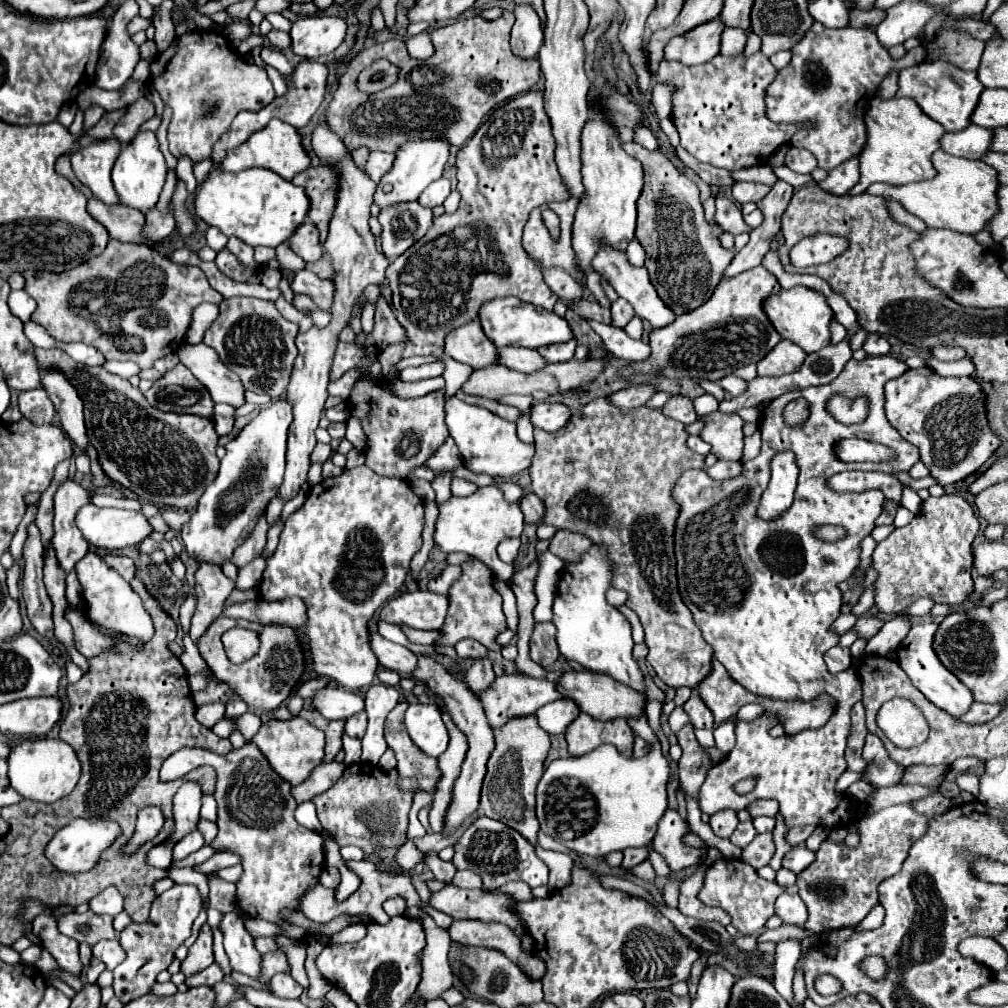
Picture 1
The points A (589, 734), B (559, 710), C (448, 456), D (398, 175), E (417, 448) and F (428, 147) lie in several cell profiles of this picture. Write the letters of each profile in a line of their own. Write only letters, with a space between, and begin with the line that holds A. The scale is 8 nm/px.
A
B
C
D F
E

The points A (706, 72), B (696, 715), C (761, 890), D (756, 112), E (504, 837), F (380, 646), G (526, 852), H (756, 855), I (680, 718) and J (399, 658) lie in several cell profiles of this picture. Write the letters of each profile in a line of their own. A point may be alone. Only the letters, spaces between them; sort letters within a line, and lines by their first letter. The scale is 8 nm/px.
A D
B
C
E G
F J
H
I

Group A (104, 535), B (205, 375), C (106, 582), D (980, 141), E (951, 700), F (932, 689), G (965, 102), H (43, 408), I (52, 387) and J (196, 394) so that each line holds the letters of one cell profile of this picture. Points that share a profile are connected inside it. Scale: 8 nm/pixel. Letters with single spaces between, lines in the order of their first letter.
A
B
C
D
E F
G
H
I
J

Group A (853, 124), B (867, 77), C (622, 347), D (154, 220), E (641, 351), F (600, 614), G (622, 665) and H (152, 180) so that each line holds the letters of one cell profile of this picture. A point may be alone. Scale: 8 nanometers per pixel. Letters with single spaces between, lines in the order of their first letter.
A B
C E
D
F G
H

